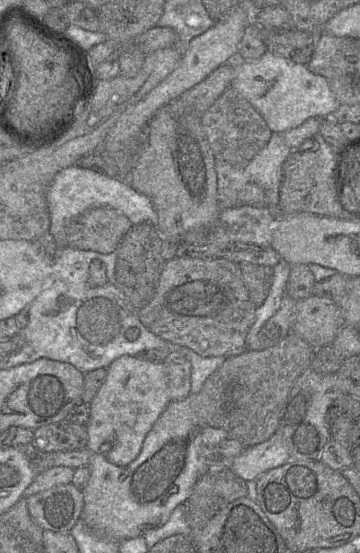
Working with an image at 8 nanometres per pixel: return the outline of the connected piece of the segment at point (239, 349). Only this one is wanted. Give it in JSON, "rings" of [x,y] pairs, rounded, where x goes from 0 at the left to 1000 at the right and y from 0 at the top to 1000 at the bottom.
{"rings":[[[486,465],[467,470],[453,479],[431,528],[414,548],[383,562],[389,582],[433,608],[469,617],[481,622],[525,629],[561,646],[639,646],[672,638],[686,633],[683,608],[694,591],[708,580],[711,553],[697,546],[683,515],[675,508],[664,479],[625,468],[611,467],[553,467],[553,465]]]}

